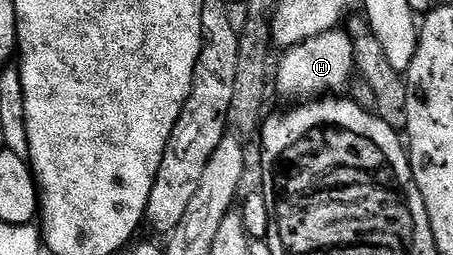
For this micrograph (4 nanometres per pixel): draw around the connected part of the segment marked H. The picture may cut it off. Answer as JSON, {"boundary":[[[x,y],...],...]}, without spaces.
{"boundary":[[[330,29],[327,33],[317,35],[305,43],[295,45],[282,54],[283,62],[273,73],[273,89],[283,97],[295,97],[298,93],[311,93],[307,95],[335,95],[346,90],[351,82],[353,74],[356,72],[355,51],[349,35],[342,29]]]}

